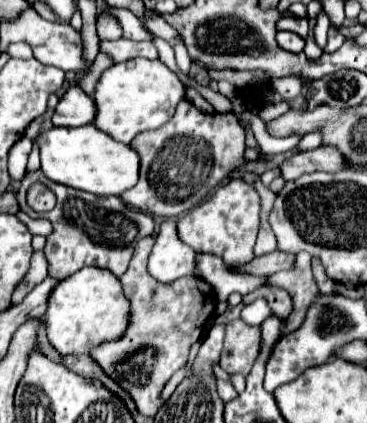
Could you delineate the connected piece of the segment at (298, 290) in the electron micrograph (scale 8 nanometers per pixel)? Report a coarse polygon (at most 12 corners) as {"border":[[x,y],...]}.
{"border":[[302,251],[295,270],[275,273],[268,285],[285,288],[293,312],[281,334],[299,328],[319,292],[311,256]]}

